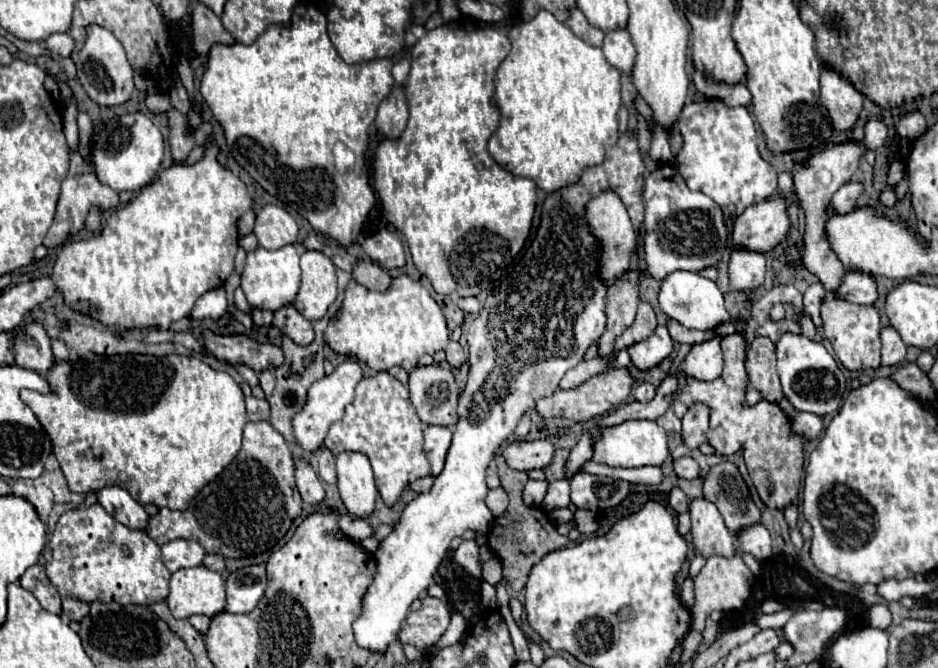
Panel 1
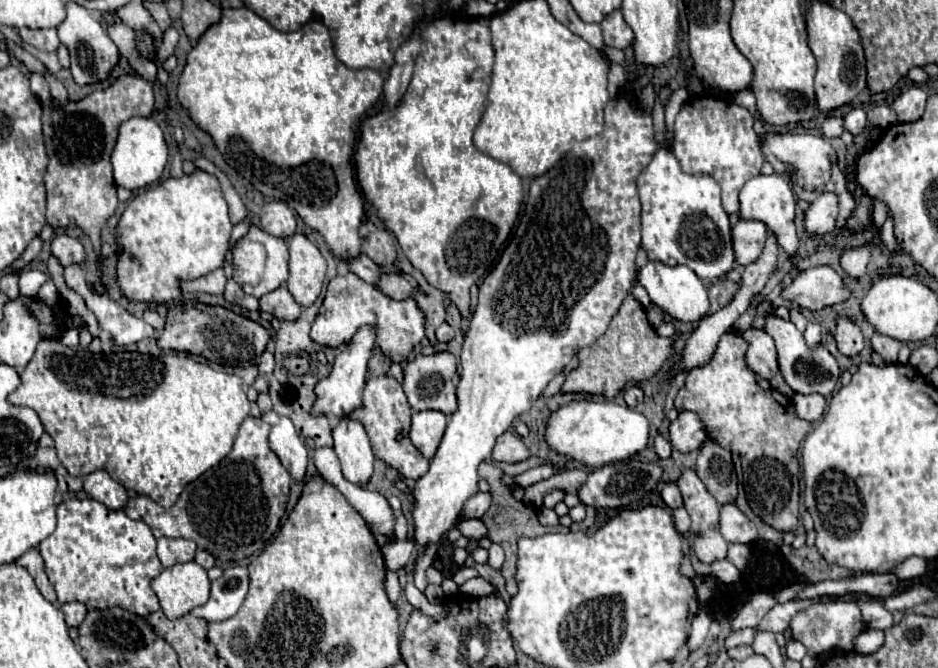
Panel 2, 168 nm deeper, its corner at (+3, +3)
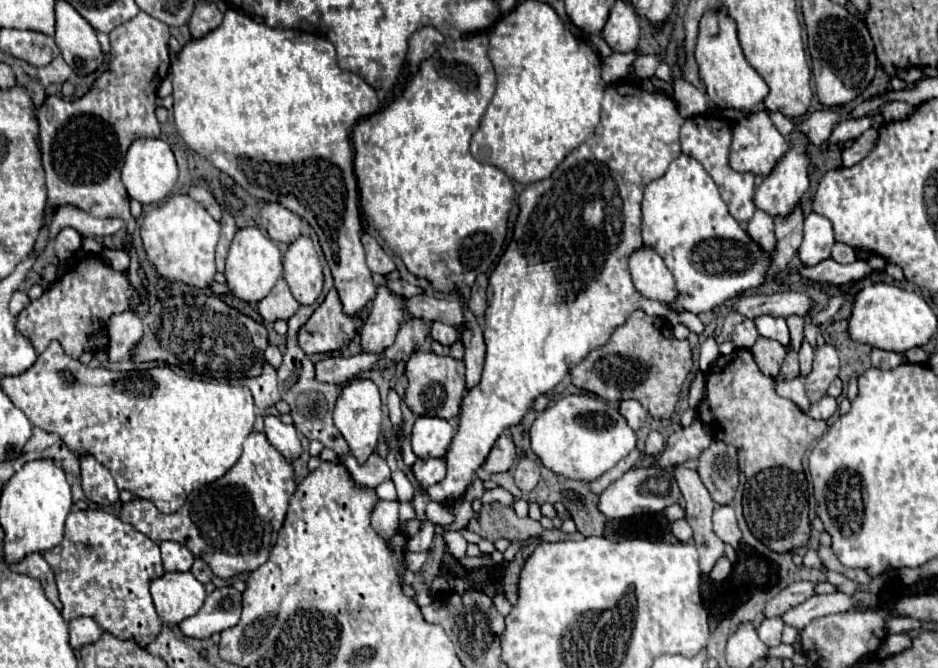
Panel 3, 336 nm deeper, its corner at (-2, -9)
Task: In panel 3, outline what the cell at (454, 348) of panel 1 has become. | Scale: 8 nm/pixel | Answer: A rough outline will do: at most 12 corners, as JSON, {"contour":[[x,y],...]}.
{"contour":[[435,321],[431,339],[443,347],[451,347],[457,341],[457,329]]}

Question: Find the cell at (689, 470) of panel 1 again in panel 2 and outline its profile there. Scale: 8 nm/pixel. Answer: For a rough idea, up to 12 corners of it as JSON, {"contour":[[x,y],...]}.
{"contour":[[662,435],[654,437],[654,449],[662,459],[670,457],[672,445]]}

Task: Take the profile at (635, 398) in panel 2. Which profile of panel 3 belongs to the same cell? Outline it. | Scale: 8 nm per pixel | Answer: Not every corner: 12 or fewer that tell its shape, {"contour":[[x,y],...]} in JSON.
{"contour":[[621,401],[619,413],[637,431],[647,419],[639,401]]}

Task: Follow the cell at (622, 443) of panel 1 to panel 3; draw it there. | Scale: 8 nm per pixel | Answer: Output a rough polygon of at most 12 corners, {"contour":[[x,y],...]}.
{"contour":[[567,395],[535,419],[547,469],[585,481],[637,447],[597,395]]}

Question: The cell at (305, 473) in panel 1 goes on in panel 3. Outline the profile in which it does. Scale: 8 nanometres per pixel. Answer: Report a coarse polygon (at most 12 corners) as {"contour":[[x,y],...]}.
{"contour":[[265,417],[269,443],[293,463],[303,447],[293,425]]}

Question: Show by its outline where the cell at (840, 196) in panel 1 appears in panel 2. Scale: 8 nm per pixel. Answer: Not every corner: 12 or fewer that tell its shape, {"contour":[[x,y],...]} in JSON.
{"contour":[[822,193],[806,209],[804,233],[824,237],[838,217],[838,195]]}

